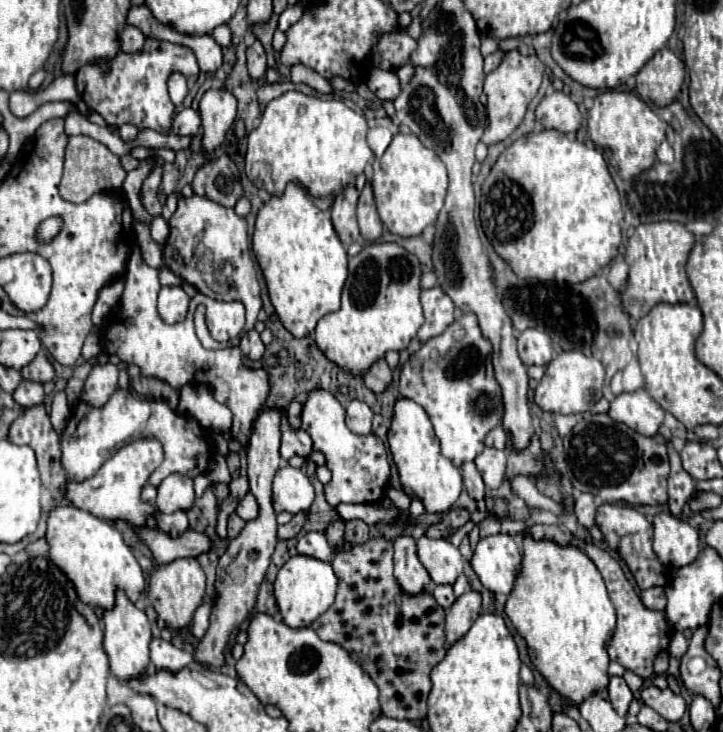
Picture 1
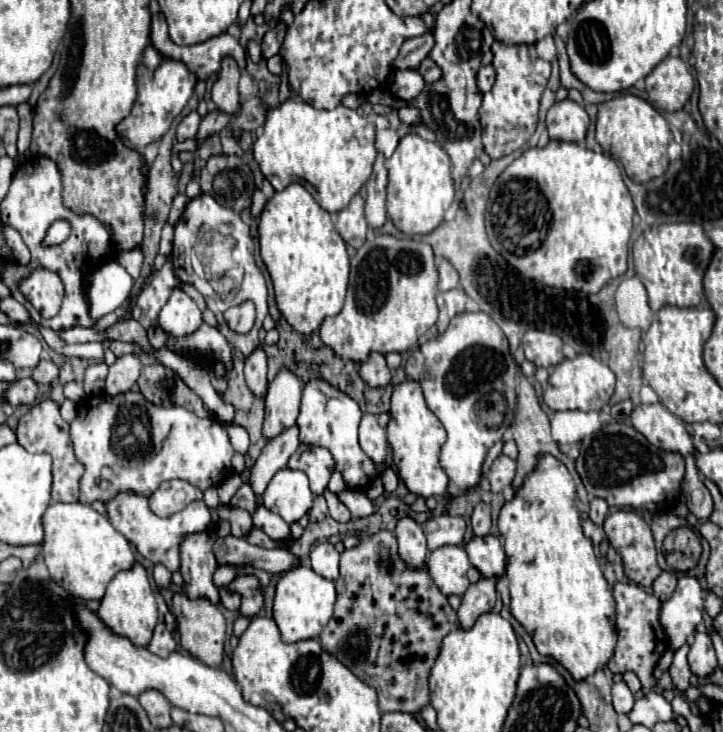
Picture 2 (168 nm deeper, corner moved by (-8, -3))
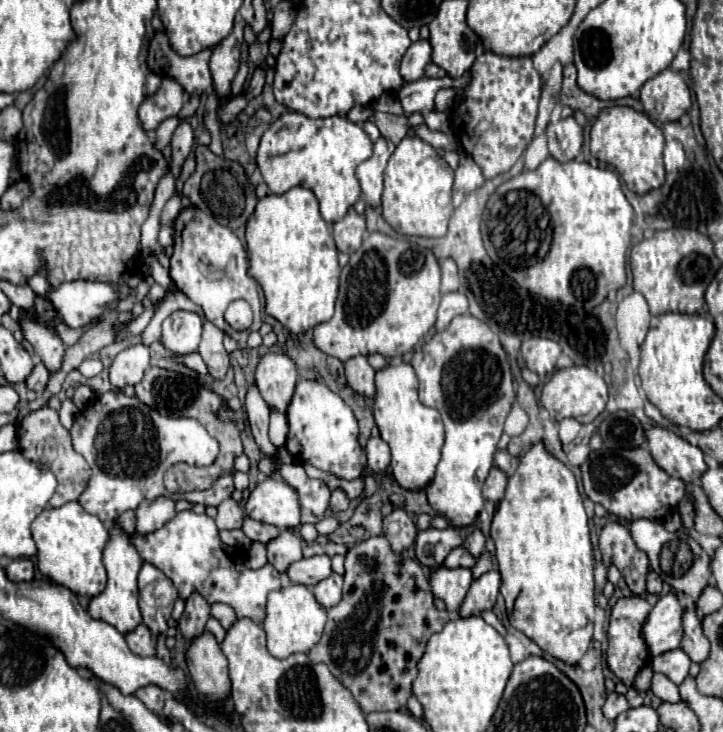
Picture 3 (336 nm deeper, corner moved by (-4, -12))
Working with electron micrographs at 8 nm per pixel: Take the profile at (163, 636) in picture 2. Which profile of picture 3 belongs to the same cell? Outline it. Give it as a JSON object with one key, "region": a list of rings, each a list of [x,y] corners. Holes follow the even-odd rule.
{"region":[[[140,624],[134,632],[126,634],[128,646],[132,648],[134,654],[138,656],[156,656],[156,638],[152,636],[152,632],[148,628],[144,628],[144,624]]]}

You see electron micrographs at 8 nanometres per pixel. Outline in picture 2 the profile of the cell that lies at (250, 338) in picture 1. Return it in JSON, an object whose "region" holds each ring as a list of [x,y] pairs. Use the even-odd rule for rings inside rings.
{"region":[[[256,349],[248,359],[246,359],[246,367],[244,367],[244,377],[246,377],[246,385],[252,391],[254,397],[264,399],[266,391],[268,391],[268,379],[266,379],[268,367],[266,367],[266,355],[262,349]]]}

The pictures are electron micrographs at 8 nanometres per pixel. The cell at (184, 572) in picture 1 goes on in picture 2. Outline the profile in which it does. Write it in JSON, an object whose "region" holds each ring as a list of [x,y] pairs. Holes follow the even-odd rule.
{"region":[[[174,595],[174,615],[178,621],[180,645],[196,659],[208,667],[220,667],[224,659],[224,641],[226,641],[226,621],[216,605],[206,599],[188,599],[186,595]]]}

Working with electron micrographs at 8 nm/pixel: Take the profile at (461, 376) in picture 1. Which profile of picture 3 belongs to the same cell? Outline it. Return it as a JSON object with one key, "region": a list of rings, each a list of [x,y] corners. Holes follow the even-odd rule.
{"region":[[[468,308],[468,314],[456,316],[456,320],[452,320],[452,324],[444,332],[436,332],[430,342],[426,342],[420,350],[416,350],[410,364],[420,382],[420,402],[430,408],[436,408],[440,412],[444,430],[446,430],[446,440],[442,446],[442,458],[438,462],[436,476],[430,482],[430,486],[426,488],[428,502],[436,512],[450,518],[454,526],[458,526],[458,528],[470,526],[484,506],[482,484],[492,468],[496,444],[502,436],[504,418],[508,416],[508,412],[516,400],[506,352],[504,352],[498,336],[482,320],[474,318]]]}

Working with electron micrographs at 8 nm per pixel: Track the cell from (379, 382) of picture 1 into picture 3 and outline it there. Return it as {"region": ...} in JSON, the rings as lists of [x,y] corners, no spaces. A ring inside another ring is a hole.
{"region":[[[354,356],[352,360],[348,360],[344,364],[346,368],[346,380],[348,380],[348,386],[362,394],[362,396],[368,396],[372,398],[376,394],[376,370],[368,364],[368,358],[366,356]]]}

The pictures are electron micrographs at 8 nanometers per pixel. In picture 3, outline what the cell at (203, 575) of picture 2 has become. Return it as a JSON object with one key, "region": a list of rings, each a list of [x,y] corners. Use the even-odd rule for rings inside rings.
{"region":[[[192,592],[192,596],[188,596],[188,600],[186,600],[186,610],[184,610],[182,618],[178,620],[184,638],[192,640],[192,638],[200,636],[204,632],[208,618],[210,618],[208,600],[202,594]]]}

